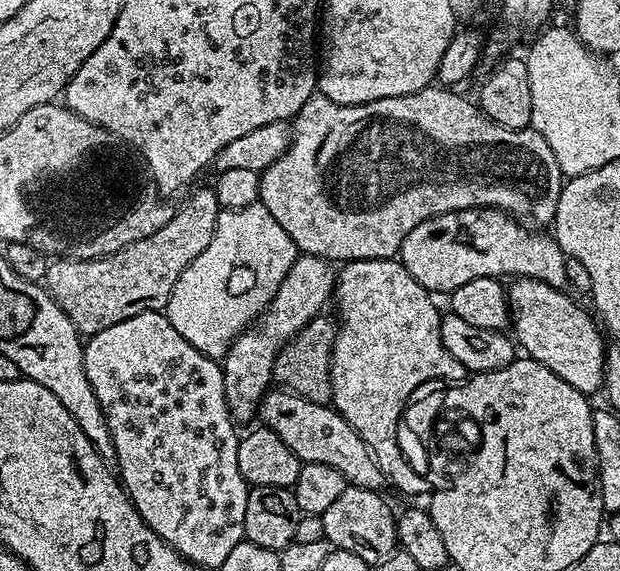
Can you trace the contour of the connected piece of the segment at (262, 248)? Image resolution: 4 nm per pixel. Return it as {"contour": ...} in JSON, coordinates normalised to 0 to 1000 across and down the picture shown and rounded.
{"contour":[[[419,352],[392,366],[358,368],[347,415],[340,415],[340,429],[334,429],[334,436],[327,436],[327,443],[321,443],[321,450],[315,450],[315,457],[308,457],[302,471],[295,471],[289,492],[282,492],[282,506],[276,506],[276,520],[263,550],[273,557],[276,569],[282,569],[282,578],[289,590],[295,590],[295,597],[321,611],[321,618],[327,618],[335,629],[361,630],[377,594],[419,559],[434,529],[444,522],[450,499],[456,499],[481,445],[479,433],[469,415],[463,415],[456,394],[450,394],[450,387],[444,387],[444,380],[431,373]]]}

